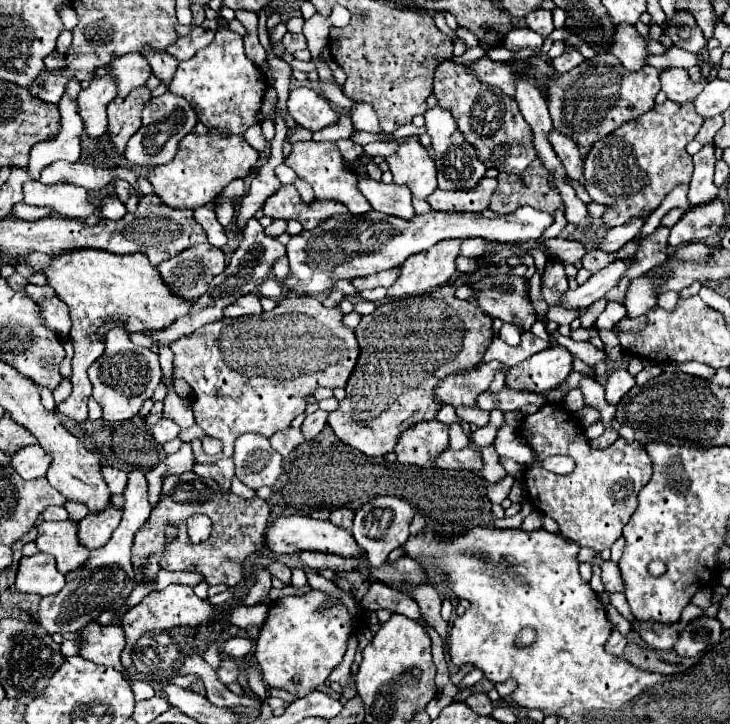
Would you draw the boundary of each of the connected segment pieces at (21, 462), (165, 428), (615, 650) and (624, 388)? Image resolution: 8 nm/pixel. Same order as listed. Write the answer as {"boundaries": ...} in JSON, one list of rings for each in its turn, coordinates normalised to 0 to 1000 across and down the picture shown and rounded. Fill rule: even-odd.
{"boundaries":[[[[41,615],[33,620],[25,620],[14,628],[14,645],[30,659],[30,662],[49,662],[60,659],[68,642],[68,631],[60,626],[55,615]]],[[[219,576],[219,579],[216,579],[216,584],[208,590],[208,601],[211,601],[214,612],[236,609],[244,598],[247,598],[247,590],[244,590],[238,581],[227,579],[227,576]]],[[[847,872],[838,874],[838,880],[833,883],[833,891],[830,891],[830,899],[836,905],[844,905],[844,907],[852,907],[855,905],[855,894],[858,894],[858,880],[849,877]]],[[[847,510],[833,521],[830,529],[830,554],[836,559],[844,559],[866,535],[871,532],[868,518],[863,518],[858,510]]]]}

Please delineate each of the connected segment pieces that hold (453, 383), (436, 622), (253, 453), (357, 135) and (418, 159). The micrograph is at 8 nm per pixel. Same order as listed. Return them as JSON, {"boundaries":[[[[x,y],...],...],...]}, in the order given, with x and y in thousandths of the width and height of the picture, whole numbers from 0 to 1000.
{"boundaries":[[[[671,499],[671,501],[655,504],[652,510],[647,510],[647,515],[611,521],[608,526],[603,526],[597,546],[603,546],[603,554],[625,562],[627,559],[652,562],[652,546],[663,543],[671,535],[677,515],[685,510],[693,510],[693,504],[685,499]]],[[[575,808],[573,814],[564,814],[562,819],[573,836],[575,836],[575,844],[581,847],[581,852],[586,855],[586,860],[592,860],[592,866],[597,869],[597,874],[608,883],[608,896],[614,894],[611,891],[611,883],[614,883],[614,860],[603,852],[603,836],[605,836],[605,827],[600,822],[600,816],[589,808]]],[[[351,598],[326,604],[318,634],[323,659],[342,675],[373,673],[386,653],[386,631],[370,617],[364,604],[351,604]]],[[[485,181],[479,192],[482,192],[485,198],[493,199],[495,202],[500,202],[508,196],[522,195],[527,188],[529,188],[527,184],[510,185],[500,181]]],[[[570,189],[553,195],[553,200],[529,222],[540,242],[540,253],[562,258],[570,275],[586,275],[600,261],[595,222]]]]}

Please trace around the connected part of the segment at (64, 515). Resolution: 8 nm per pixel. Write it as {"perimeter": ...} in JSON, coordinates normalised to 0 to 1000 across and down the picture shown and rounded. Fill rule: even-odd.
{"perimeter":[[[66,700],[58,714],[63,720],[90,720],[93,717],[93,706],[88,700]]]}

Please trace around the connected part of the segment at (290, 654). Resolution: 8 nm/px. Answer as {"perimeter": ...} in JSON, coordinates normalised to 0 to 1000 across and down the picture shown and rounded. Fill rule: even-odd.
{"perimeter":[[[425,816],[419,822],[381,827],[370,836],[367,855],[356,869],[348,902],[359,927],[359,938],[370,949],[386,949],[400,960],[416,963],[436,946],[444,946],[455,924],[468,913],[474,902],[477,877],[488,874],[488,869],[496,866],[499,858],[496,852],[479,852],[474,838],[466,833],[438,841],[447,827],[447,819]],[[403,935],[411,938],[408,946],[400,941]]]}

